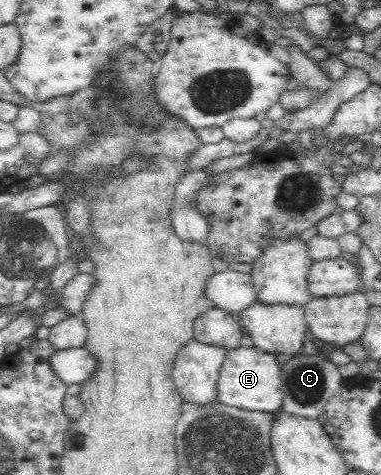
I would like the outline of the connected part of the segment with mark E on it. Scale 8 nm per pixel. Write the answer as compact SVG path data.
M236 347L228 350L216 381L216 400L247 411L271 413L283 405L280 365L273 352L255 347Z

